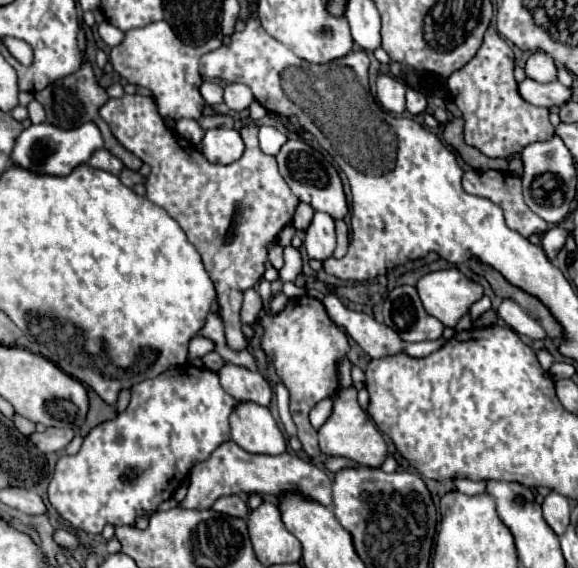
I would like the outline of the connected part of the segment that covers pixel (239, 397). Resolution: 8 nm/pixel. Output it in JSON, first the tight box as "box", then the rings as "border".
{"box":[220,363,272,407],"border":[[[226,363],[220,371],[220,383],[224,387],[224,391],[228,395],[232,395],[238,403],[258,403],[268,407],[272,401],[272,389],[270,385],[264,381],[264,377],[260,373],[248,371],[244,367],[236,367]]]}

